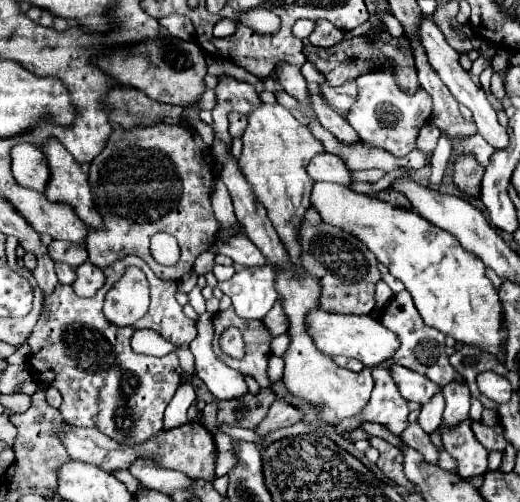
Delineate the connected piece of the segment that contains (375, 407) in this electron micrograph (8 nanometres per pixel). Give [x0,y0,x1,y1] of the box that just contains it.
[339,367,409,435]

